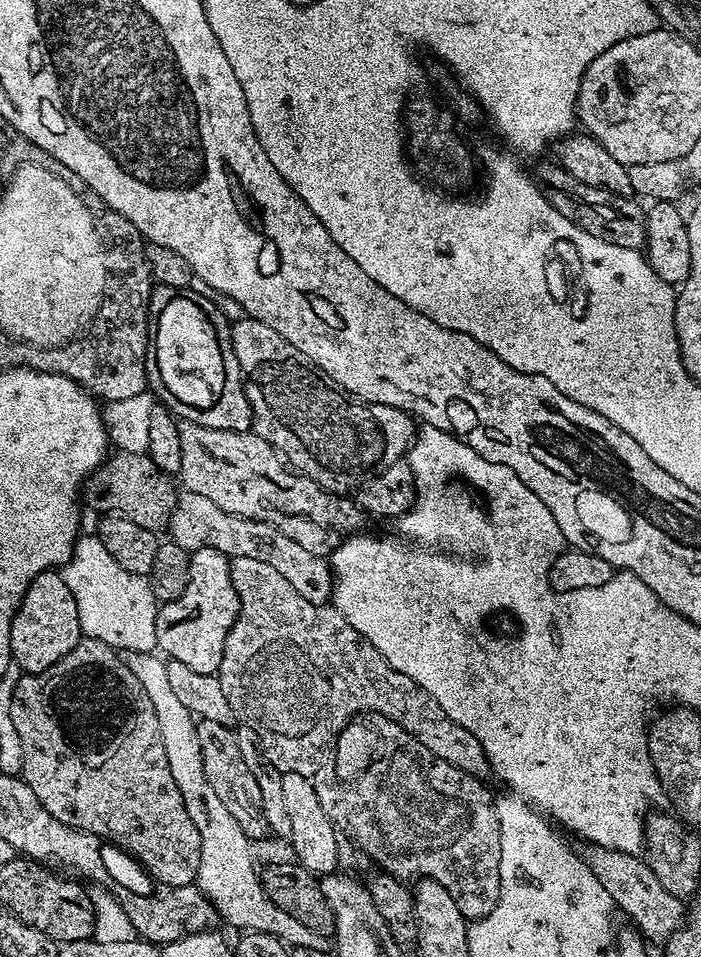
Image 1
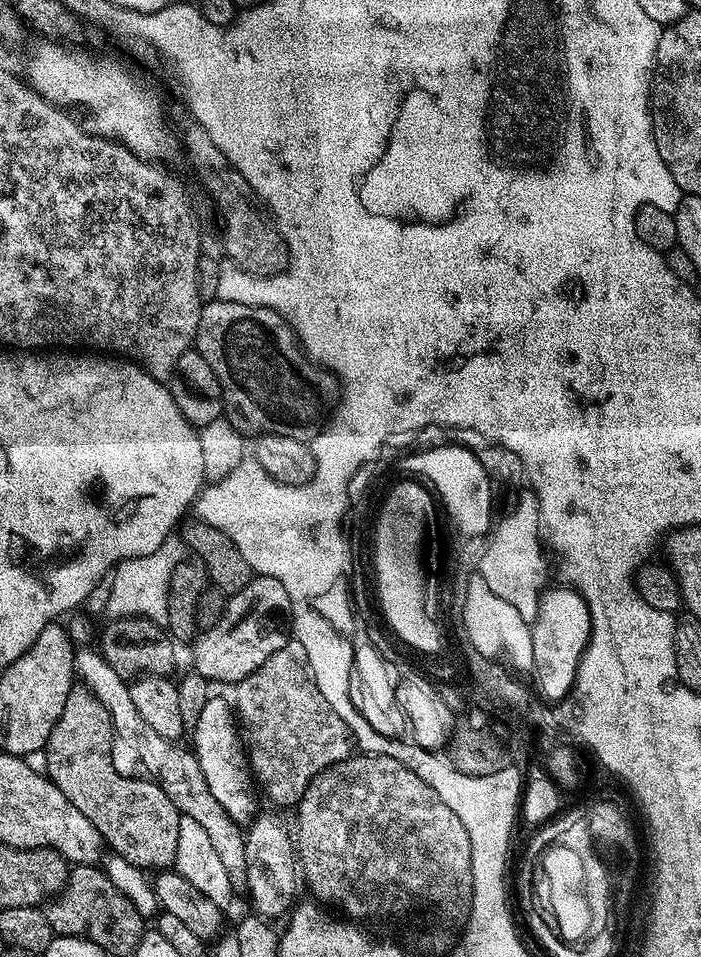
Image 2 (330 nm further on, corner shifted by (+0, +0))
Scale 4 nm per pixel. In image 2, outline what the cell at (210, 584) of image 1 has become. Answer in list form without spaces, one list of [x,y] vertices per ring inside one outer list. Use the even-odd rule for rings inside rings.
[[[253,575],[252,581],[242,590],[231,593],[224,605],[222,618],[214,626],[203,629],[191,641],[192,664],[195,675],[205,676],[210,682],[234,686],[246,679],[270,654],[286,646],[293,635],[292,620],[294,613],[290,594],[278,578]]]

